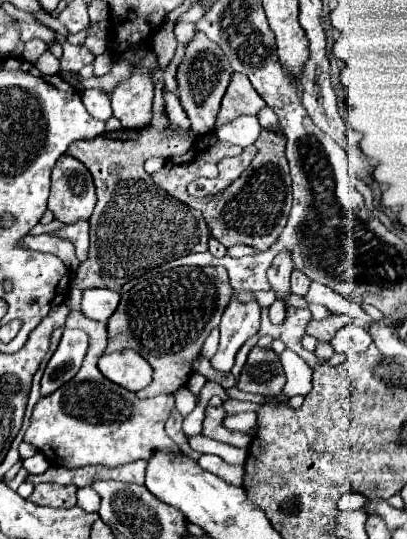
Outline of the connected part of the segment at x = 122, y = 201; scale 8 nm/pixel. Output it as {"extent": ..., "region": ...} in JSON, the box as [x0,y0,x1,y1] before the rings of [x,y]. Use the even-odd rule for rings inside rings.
{"extent":[67,82,209,292],"region":[[[157,82],[153,100],[155,116],[147,128],[141,130],[121,128],[115,132],[105,132],[91,140],[73,142],[67,148],[69,156],[85,164],[97,188],[97,206],[89,218],[91,224],[89,256],[87,262],[79,264],[73,278],[73,286],[77,286],[79,290],[109,288],[119,292],[121,286],[129,280],[138,279],[138,282],[141,282],[155,276],[157,273],[153,273],[152,270],[163,262],[187,256],[191,252],[207,250],[209,230],[201,212],[179,202],[163,188],[157,188],[153,178],[143,170],[143,162],[147,158],[169,159],[181,156],[193,144],[193,140],[189,140],[185,130],[173,126],[167,120],[163,94],[165,86]],[[167,130],[173,130],[175,136],[167,136]]]}

